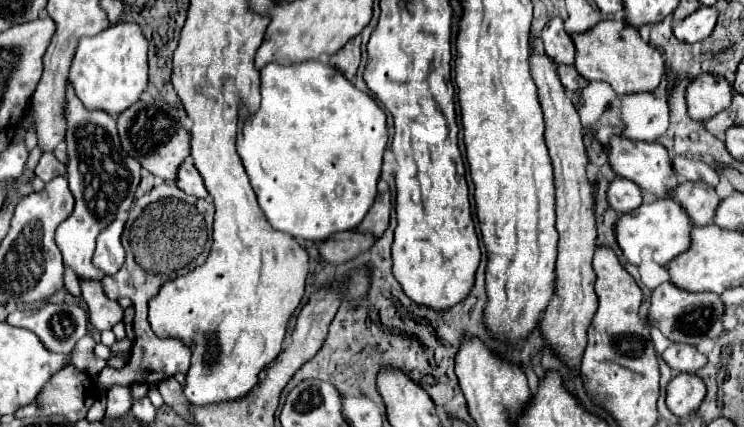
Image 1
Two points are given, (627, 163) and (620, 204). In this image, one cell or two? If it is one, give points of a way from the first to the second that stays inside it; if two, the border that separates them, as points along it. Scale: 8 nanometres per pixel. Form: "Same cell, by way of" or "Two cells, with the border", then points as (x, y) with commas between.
Two cells, with the border (617, 175), (627, 178), (632, 182), (635, 182), (641, 188), (641, 191), (645, 195)

